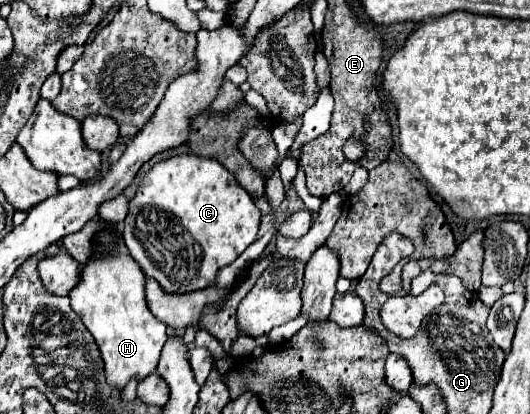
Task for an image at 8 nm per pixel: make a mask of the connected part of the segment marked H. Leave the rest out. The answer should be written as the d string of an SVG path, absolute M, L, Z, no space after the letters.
M109 231L97 235L97 251L87 263L87 267L81 269L81 283L69 293L69 299L73 311L81 317L83 325L95 337L95 343L101 351L101 359L105 363L105 377L111 387L123 389L133 377L137 381L143 381L157 369L161 349L167 341L167 327L149 313L145 301L145 275L139 265L129 257L127 247L121 239L115 239Z

